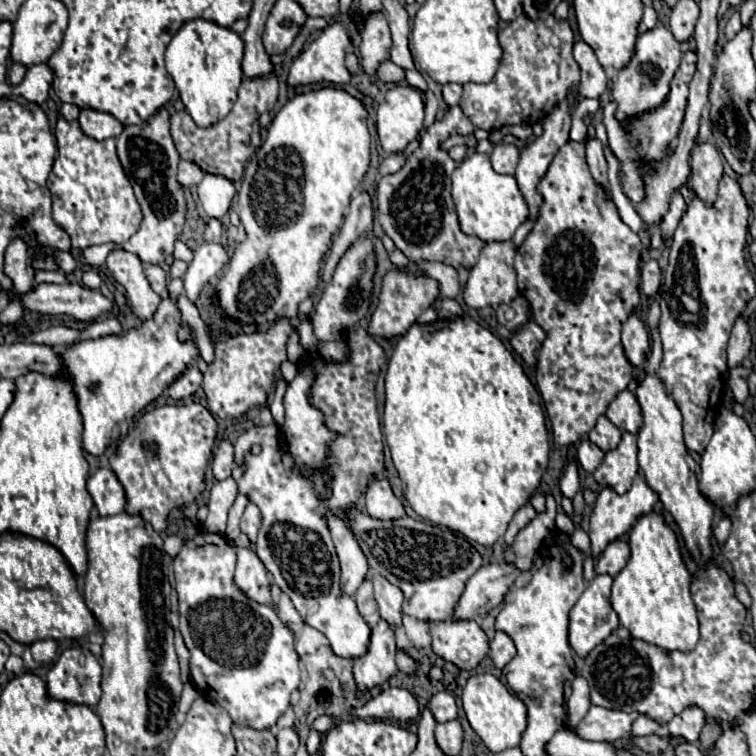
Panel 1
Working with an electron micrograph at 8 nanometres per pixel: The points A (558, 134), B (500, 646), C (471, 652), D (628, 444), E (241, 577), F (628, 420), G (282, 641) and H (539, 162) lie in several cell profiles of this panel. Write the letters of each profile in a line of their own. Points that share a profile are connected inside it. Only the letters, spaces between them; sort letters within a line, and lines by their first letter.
A H
B
C
D
E
F
G

